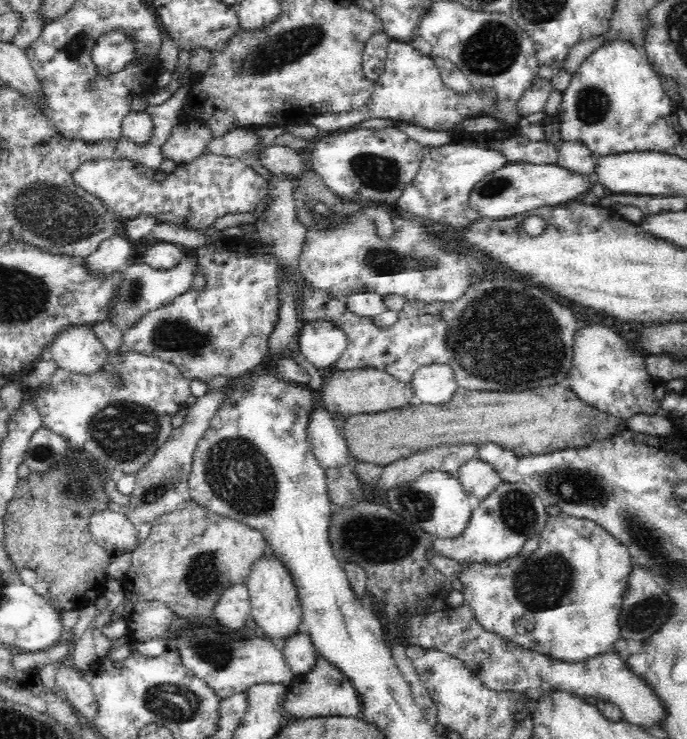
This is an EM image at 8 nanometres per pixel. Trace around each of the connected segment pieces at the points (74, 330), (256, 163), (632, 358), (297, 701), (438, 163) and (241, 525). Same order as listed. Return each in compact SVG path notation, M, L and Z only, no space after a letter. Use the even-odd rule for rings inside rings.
M68 324L53 338L50 351L58 367L74 372L94 372L108 356L90 324Z
M262 126L238 127L225 132L222 136L214 137L205 152L211 150L240 159L244 164L256 169L264 178L271 180L277 175L262 165L258 155L265 139L263 134L264 127Z
M590 325L575 336L574 346L568 385L582 400L622 419L642 413L660 413L666 382L649 373L645 357L632 353L618 333L610 330L610 327Z
M318 656L314 668L304 674L293 674L288 685L283 709L297 719L310 719L322 716L364 716L364 701L357 691L354 681L327 658Z
M459 141L438 147L428 147L420 160L416 176L404 186L393 207L409 212L411 216L420 216L433 222L450 224L458 229L458 234L469 228L481 216L469 205L470 190L480 178L510 164L509 158L502 150L466 144Z
M190 498L178 504L171 512L154 516L149 536L131 552L130 570L121 578L120 583L124 592L130 592L138 600L159 600L182 618L194 620L195 617L208 617L218 602L224 584L247 581L251 564L262 553L265 543L264 535L257 528L232 516L216 513L202 505L202 502Z

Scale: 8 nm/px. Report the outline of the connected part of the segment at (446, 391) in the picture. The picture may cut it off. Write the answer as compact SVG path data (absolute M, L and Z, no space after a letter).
M431 361L430 364L420 364L412 372L411 386L414 389L413 402L429 402L440 404L450 400L459 386L455 370L444 362Z

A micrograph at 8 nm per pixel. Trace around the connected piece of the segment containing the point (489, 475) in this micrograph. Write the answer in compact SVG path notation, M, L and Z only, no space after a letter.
M472 456L459 466L459 480L466 494L478 500L486 497L503 481L498 470L482 456Z

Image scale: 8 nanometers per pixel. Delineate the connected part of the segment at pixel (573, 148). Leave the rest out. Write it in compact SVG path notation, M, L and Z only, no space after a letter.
M564 143L560 145L558 166L566 168L567 171L588 177L590 182L598 182L595 174L594 157L592 151L580 143Z

